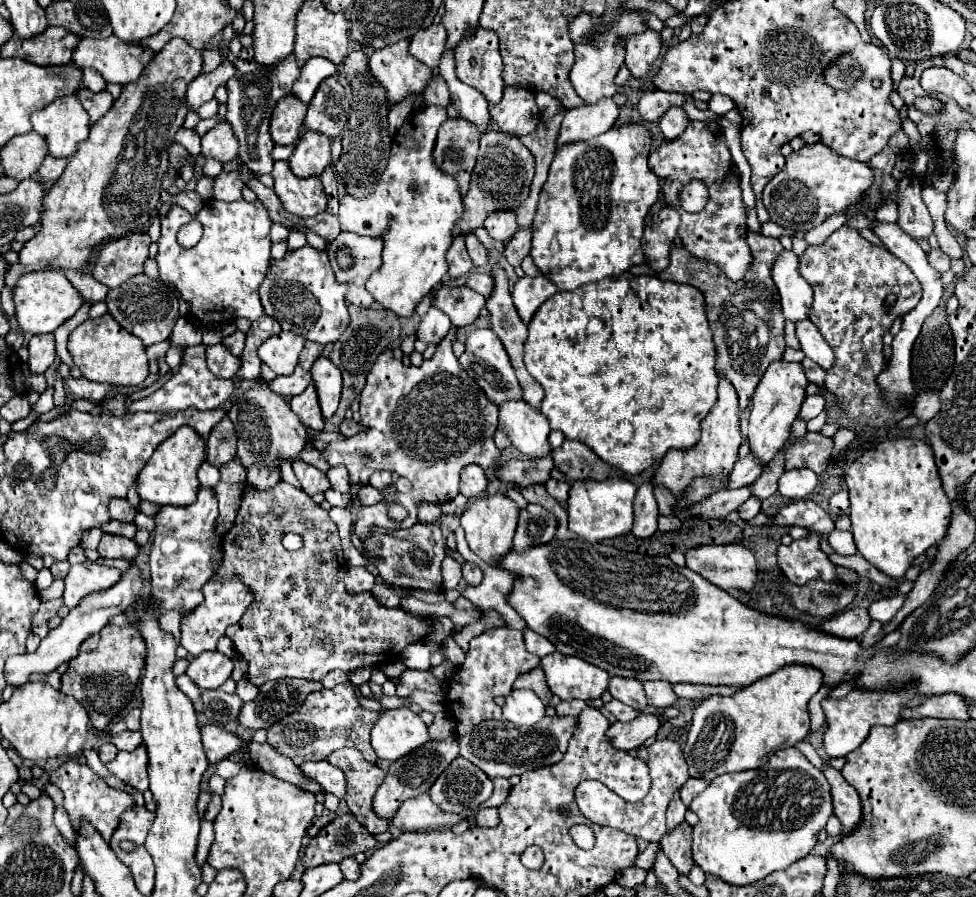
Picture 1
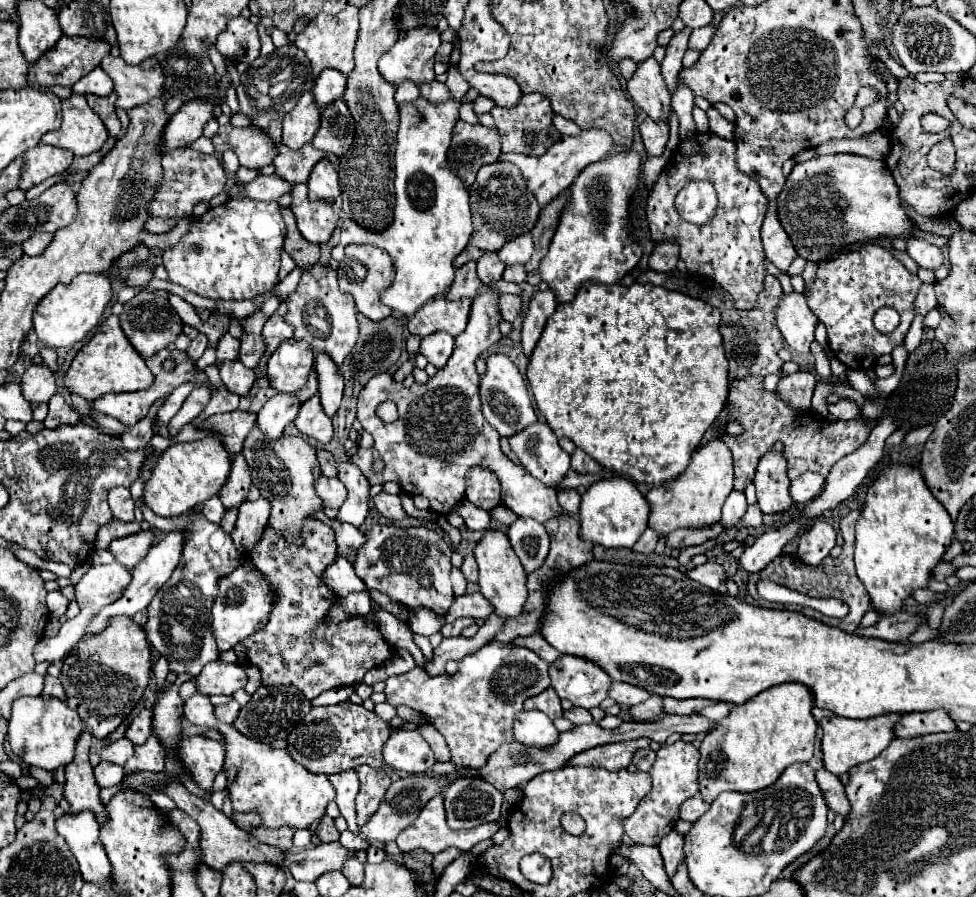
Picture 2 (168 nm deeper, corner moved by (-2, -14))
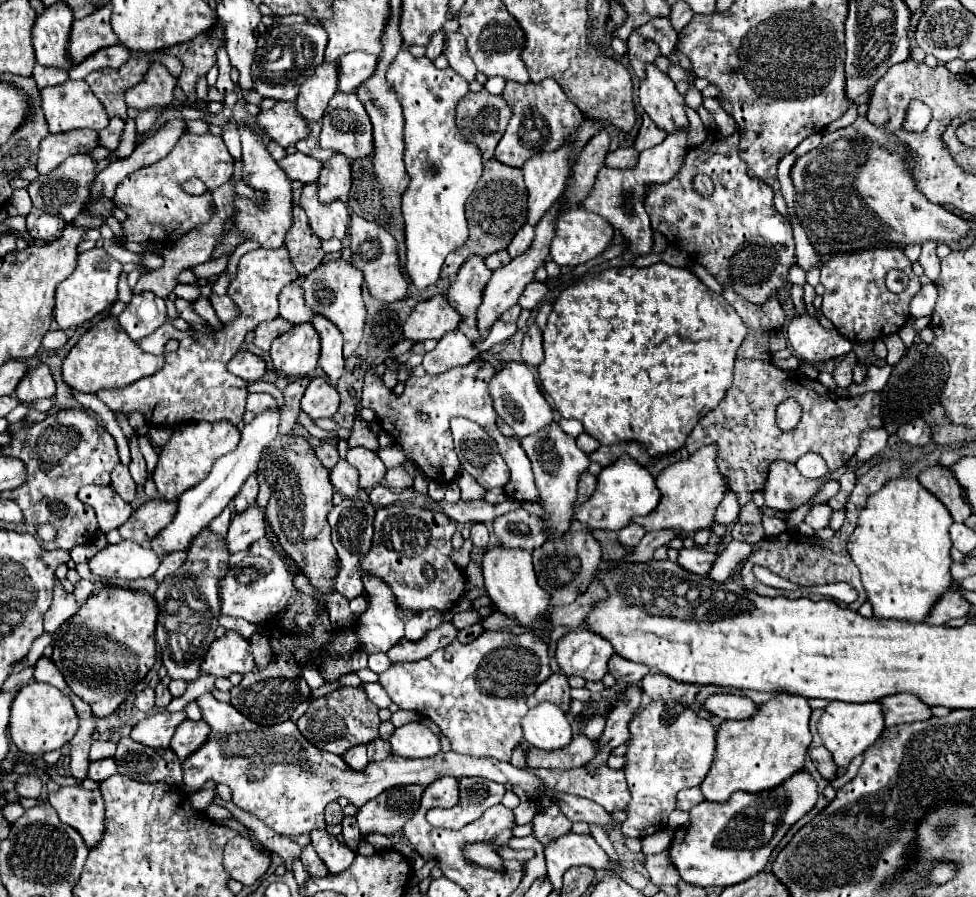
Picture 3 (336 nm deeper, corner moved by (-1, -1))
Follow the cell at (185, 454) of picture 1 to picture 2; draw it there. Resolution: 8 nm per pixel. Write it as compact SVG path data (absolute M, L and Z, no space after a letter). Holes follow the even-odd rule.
M206 437L190 443L174 443L156 463L156 469L144 487L144 503L160 517L184 515L190 509L200 507L210 497L218 495L222 483L226 483L228 471L230 455L222 447L222 443L218 443L218 439Z

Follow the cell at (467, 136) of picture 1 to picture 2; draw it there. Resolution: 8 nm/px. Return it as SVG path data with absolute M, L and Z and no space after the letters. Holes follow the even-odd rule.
M464 121L456 123L452 145L448 149L448 165L466 187L472 185L478 169L486 163L498 161L498 155L500 135L496 129L488 129L484 125L468 125Z

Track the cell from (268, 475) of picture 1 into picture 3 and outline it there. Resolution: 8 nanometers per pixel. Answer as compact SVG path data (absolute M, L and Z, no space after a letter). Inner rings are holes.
M253 504L249 510L237 514L231 520L229 526L229 540L227 540L227 548L231 554L247 550L251 542L259 540L265 536L265 526L263 526L263 514L257 508L257 504Z

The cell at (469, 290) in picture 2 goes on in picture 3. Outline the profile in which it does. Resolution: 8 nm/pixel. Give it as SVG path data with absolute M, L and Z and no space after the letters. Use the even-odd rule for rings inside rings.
M473 256L461 266L447 292L447 302L461 314L457 330L463 332L471 342L477 342L479 338L477 308L491 274L493 272L485 266L485 260L481 256Z

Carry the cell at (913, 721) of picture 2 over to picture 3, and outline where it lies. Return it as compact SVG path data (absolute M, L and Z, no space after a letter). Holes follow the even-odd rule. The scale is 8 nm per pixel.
M891 694L891 696L881 698L879 704L883 710L887 728L931 718L929 706L925 702L921 702L919 698L913 698L911 694Z

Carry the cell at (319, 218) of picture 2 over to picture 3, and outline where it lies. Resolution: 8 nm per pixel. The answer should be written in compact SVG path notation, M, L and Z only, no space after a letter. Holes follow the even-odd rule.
M317 182L303 186L301 208L307 212L309 224L321 240L339 238L343 242L347 238L347 228L349 228L347 206L343 202L333 202L333 206L325 206L317 198Z

